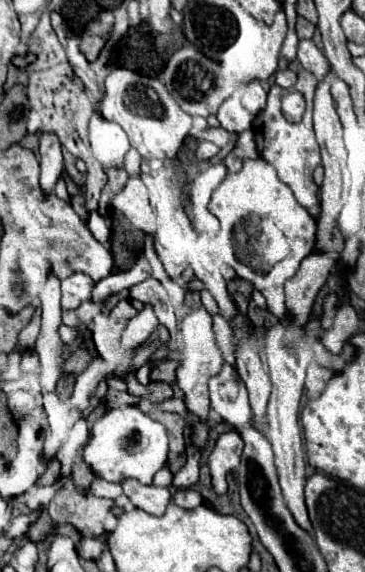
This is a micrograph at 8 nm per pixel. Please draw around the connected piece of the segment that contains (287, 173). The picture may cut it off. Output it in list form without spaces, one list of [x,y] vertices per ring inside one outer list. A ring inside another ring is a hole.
[[[299,71],[299,81],[295,83],[295,91],[303,93],[307,109],[305,115],[301,119],[301,123],[297,125],[281,125],[281,117],[275,117],[275,107],[265,107],[255,115],[253,121],[253,133],[255,133],[255,141],[257,141],[257,151],[259,155],[269,161],[275,169],[279,179],[291,187],[291,191],[295,193],[295,199],[313,215],[317,217],[319,213],[319,187],[315,185],[311,173],[313,169],[321,163],[321,155],[319,155],[319,145],[315,141],[313,135],[313,121],[311,121],[311,109],[313,109],[313,89],[317,85],[317,77],[311,71]]]

